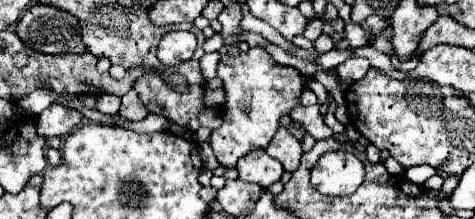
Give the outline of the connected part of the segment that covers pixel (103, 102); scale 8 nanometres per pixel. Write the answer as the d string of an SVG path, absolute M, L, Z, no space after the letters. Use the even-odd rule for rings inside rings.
M109 93L97 97L97 109L105 115L115 115L119 111L119 105L121 105L121 97L113 97Z

